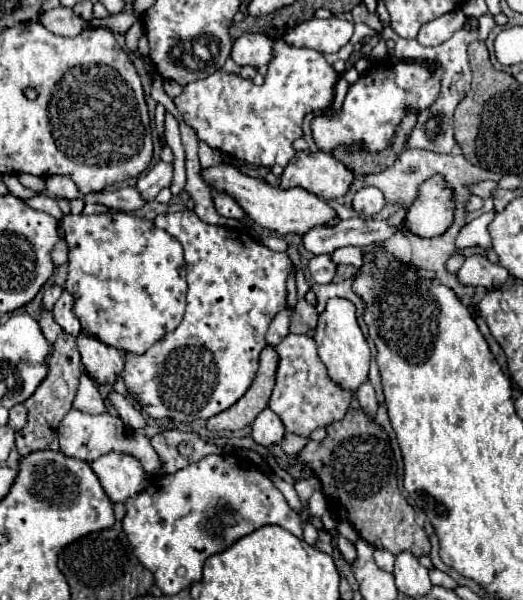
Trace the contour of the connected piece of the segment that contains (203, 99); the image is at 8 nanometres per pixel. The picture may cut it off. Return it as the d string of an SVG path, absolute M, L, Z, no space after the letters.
M279 38L274 40L273 58L261 87L253 85L253 81L241 79L239 75L215 71L207 79L185 85L183 93L173 101L183 113L187 125L191 125L197 131L197 137L207 141L213 149L249 165L285 167L297 153L293 141L303 137L301 125L305 115L331 107L337 79L339 73L319 51L291 47Z

